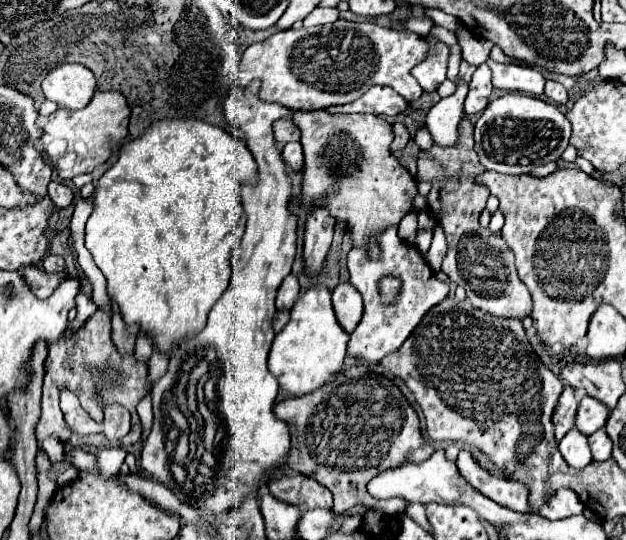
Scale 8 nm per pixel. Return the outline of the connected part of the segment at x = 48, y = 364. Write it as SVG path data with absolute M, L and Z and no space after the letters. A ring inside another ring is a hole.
M99 307L97 313L93 313L93 317L89 317L89 321L85 321L85 327L73 331L71 337L67 337L67 333L61 333L61 337L57 341L49 343L49 355L45 359L45 381L43 381L43 401L41 401L41 417L39 423L35 427L35 437L37 441L43 441L45 437L51 437L55 433L59 433L65 443L69 445L87 445L87 437L79 437L75 435L65 419L63 413L59 409L59 393L61 389L69 389L73 391L79 401L81 407L89 413L89 417L93 421L103 421L103 409L105 405L111 403L119 403L123 407L129 409L131 413L131 431L127 437L123 437L123 445L135 445L141 441L143 435L143 427L137 415L137 403L149 393L149 381L147 381L147 363L137 361L135 353L131 355L123 355L117 351L117 347L111 341L111 325L109 325L109 311Z

